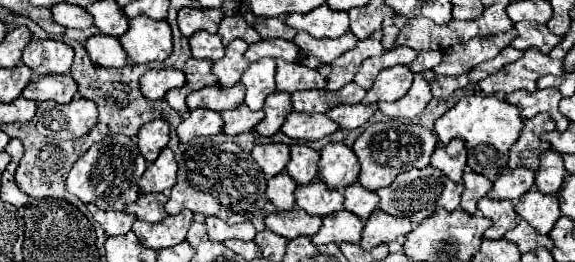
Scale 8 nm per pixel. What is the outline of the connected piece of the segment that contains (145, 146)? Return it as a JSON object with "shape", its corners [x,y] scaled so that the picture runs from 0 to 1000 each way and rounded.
{"shape":[[[264,458],[250,473],[240,504],[240,565],[257,618],[268,618],[278,573],[292,550],[296,473],[289,458]]]}

